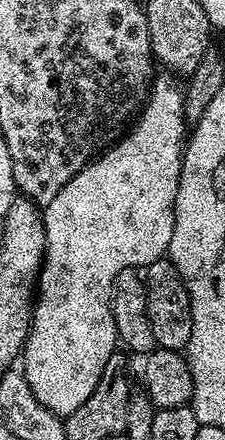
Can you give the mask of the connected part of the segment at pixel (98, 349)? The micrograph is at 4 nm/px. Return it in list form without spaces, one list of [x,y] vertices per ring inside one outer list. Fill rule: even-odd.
[[[174,76],[155,77],[145,106],[136,121],[113,146],[102,151],[79,172],[51,202],[45,203],[46,257],[36,278],[30,334],[26,337],[20,366],[28,384],[53,414],[76,412],[96,388],[108,360],[119,345],[112,309],[112,283],[120,272],[151,266],[169,251],[174,231],[174,201],[182,171],[182,155],[188,141],[183,87]]]

